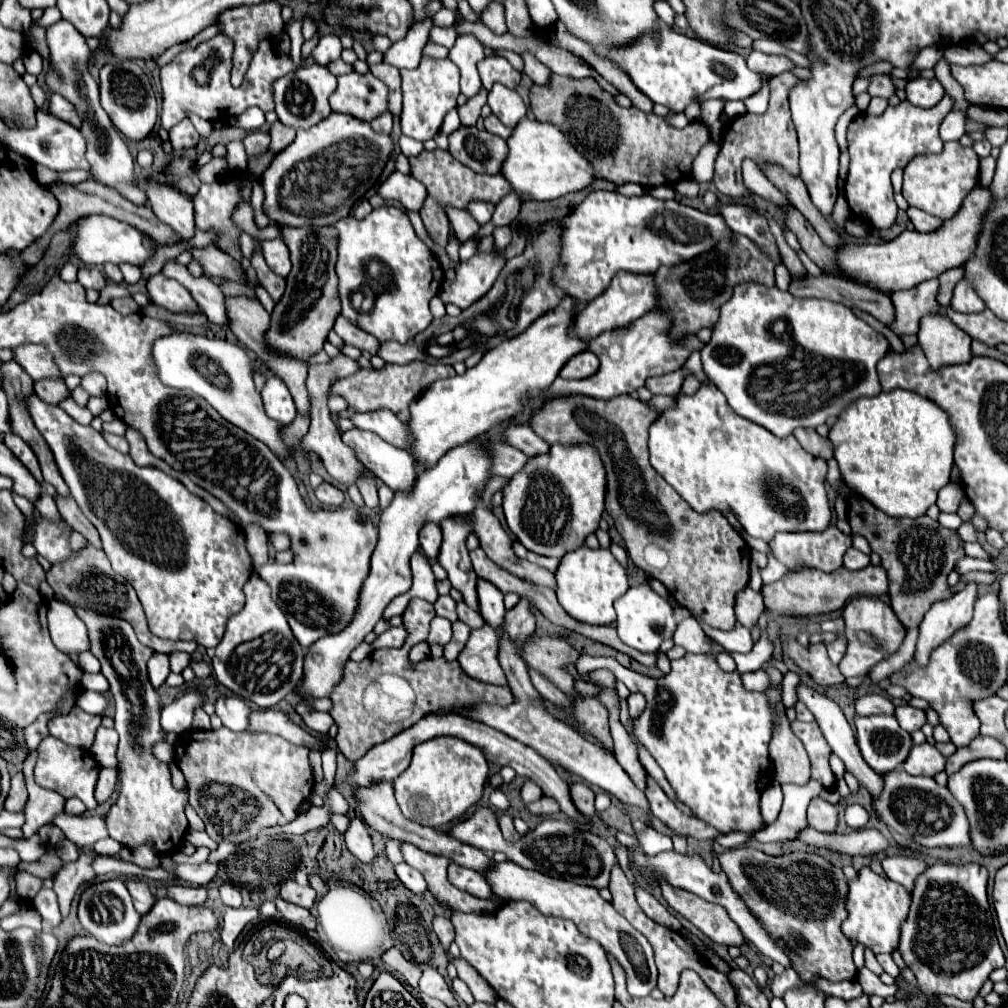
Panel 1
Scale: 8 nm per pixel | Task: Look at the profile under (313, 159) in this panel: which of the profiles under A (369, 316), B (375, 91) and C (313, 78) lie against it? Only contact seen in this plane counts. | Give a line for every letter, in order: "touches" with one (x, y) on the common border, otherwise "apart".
A: touches (340, 219)
B: touches (351, 115)
C: touches (315, 123)

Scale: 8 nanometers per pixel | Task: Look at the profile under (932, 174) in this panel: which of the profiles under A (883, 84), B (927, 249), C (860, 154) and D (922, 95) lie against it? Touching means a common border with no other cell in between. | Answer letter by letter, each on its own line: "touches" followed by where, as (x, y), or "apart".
A: apart
B: touches (961, 203)
C: touches (924, 154)
D: apart

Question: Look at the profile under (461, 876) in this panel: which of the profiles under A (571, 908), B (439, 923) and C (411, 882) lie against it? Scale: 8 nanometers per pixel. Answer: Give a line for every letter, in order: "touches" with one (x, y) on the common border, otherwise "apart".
A: touches (486, 881)
B: apart
C: apart

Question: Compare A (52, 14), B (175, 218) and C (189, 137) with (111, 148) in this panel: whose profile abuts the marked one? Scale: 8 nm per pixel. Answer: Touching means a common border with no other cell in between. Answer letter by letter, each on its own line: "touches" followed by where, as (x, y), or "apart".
A: touches (53, 23)
B: touches (146, 194)
C: apart

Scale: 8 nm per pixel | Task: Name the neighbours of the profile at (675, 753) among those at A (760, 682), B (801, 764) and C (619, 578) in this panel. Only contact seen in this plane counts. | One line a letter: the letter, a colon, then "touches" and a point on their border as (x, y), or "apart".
A: touches (749, 689)
B: touches (771, 733)
C: apart

